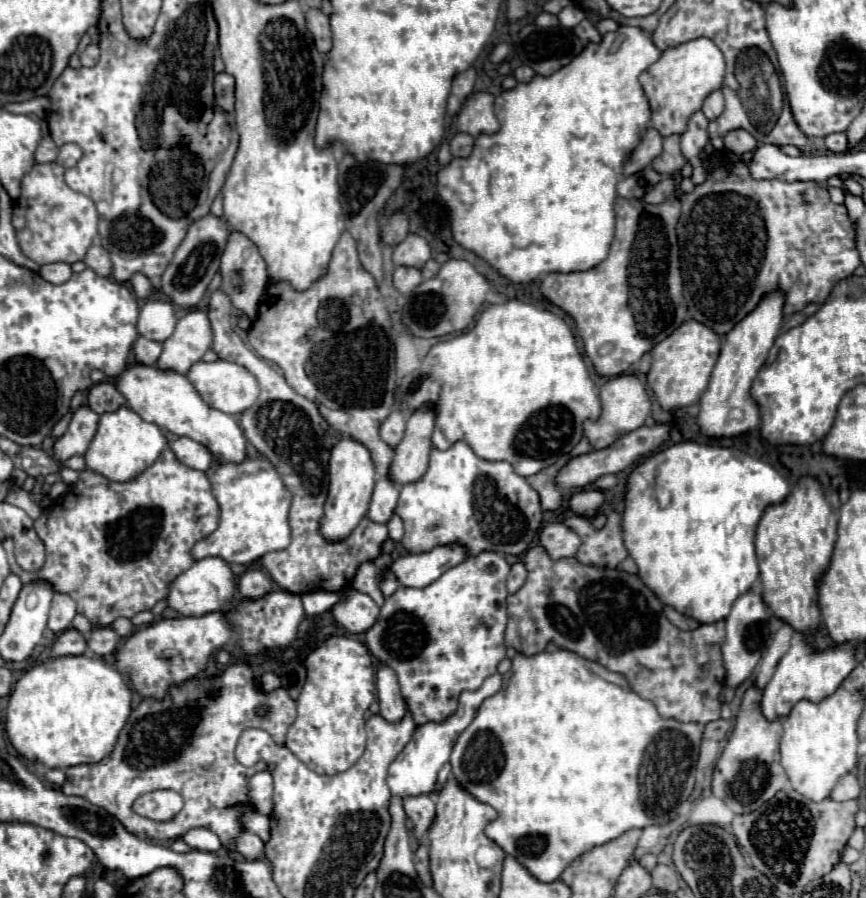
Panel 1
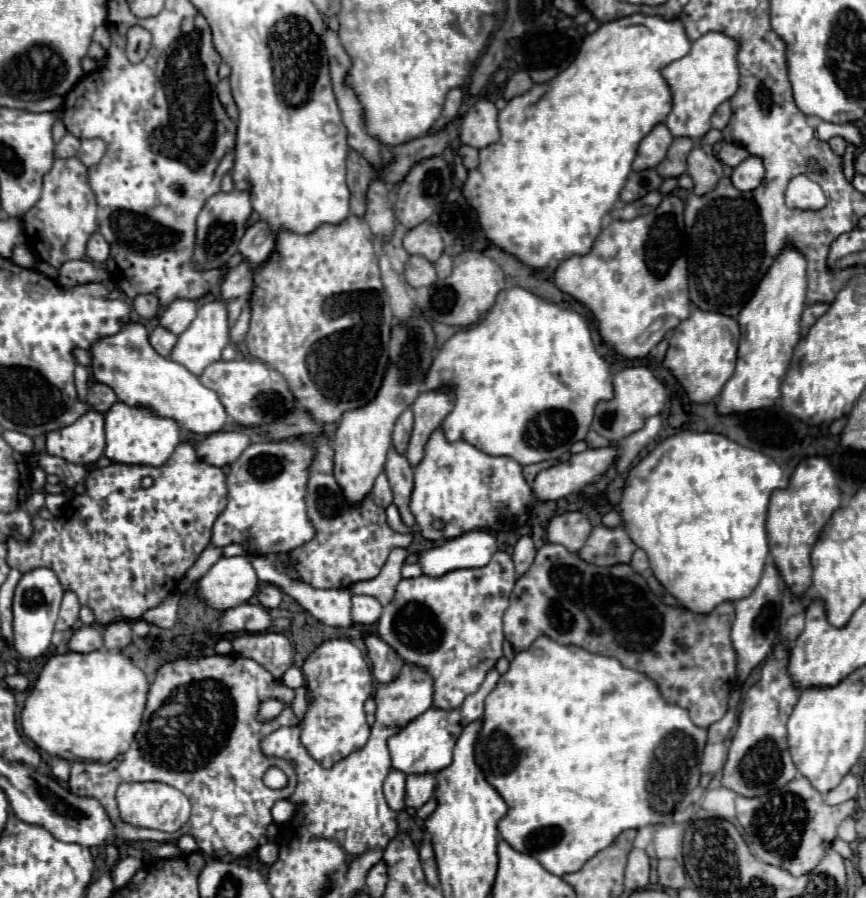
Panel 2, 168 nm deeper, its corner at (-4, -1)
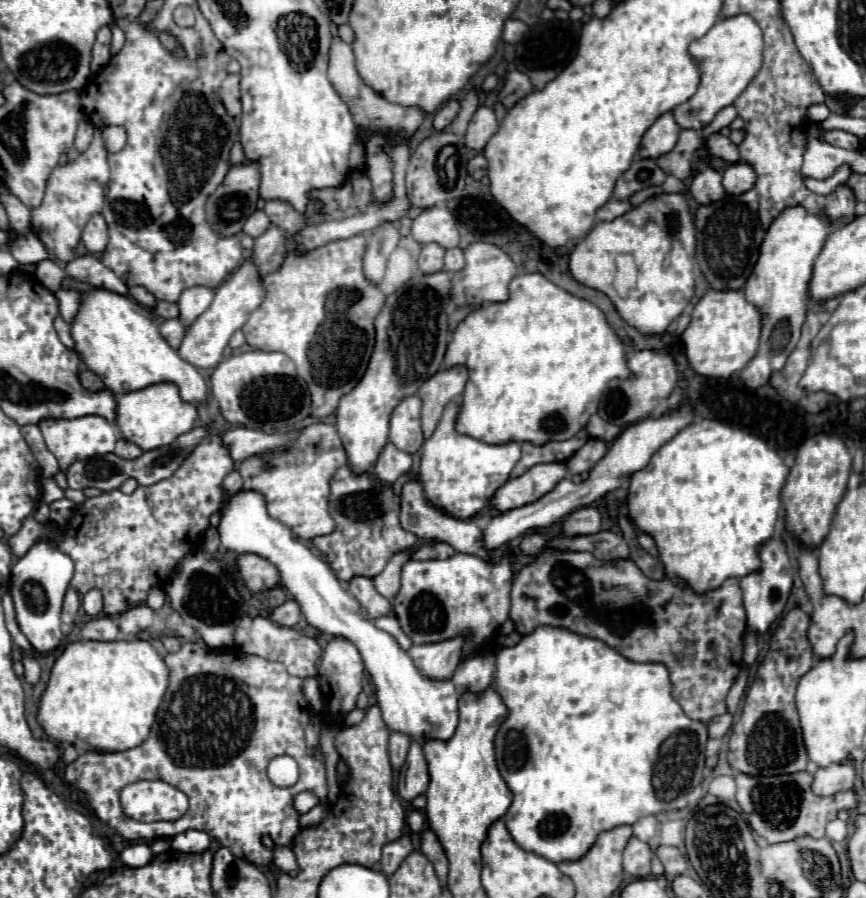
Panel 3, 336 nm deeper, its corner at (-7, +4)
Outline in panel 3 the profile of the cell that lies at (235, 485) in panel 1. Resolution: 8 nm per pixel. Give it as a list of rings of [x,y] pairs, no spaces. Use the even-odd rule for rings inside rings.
[[[314,423],[296,435],[286,449],[272,449],[240,463],[238,473],[244,479],[244,491],[264,495],[268,515],[286,525],[298,539],[314,539],[334,531],[334,521],[328,513],[326,497],[330,495],[328,481],[334,471],[346,465],[346,453],[334,425]],[[274,499],[274,501],[272,501]]]

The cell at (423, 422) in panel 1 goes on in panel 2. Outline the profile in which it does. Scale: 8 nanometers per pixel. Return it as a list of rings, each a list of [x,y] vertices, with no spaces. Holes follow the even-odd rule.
[[[429,390],[421,392],[419,398],[413,402],[415,412],[415,428],[411,434],[411,442],[407,448],[407,460],[411,466],[417,466],[423,458],[425,444],[435,428],[441,426],[443,418],[453,408],[453,396],[447,390]]]

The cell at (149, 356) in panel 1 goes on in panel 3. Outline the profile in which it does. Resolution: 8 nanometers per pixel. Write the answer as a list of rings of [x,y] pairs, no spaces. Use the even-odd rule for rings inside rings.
[[[166,319],[166,321],[160,323],[160,335],[166,339],[166,343],[172,349],[178,349],[180,347],[180,341],[184,337],[184,331],[186,331],[186,327],[178,319]]]

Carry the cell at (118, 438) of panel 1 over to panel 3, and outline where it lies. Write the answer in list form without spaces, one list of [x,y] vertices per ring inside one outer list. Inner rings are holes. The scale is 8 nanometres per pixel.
[[[172,383],[150,385],[140,391],[126,393],[116,405],[116,427],[122,439],[138,445],[142,451],[152,451],[170,445],[180,435],[188,433],[196,421],[196,405],[184,403],[178,395],[178,387]]]

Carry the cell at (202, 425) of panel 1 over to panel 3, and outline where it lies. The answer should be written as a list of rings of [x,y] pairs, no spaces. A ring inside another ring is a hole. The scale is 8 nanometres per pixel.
[[[106,289],[86,293],[86,305],[78,309],[78,317],[72,323],[72,337],[88,369],[102,377],[104,385],[114,393],[130,393],[156,383],[174,383],[186,403],[200,405],[208,399],[204,377],[194,365],[182,361],[178,351],[162,339],[152,309],[126,295]]]

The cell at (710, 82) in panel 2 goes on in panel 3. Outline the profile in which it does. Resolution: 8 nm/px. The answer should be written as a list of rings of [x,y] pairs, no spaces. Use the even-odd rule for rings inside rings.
[[[748,15],[728,17],[724,21],[718,21],[704,37],[692,41],[688,53],[700,67],[700,85],[698,91],[686,103],[678,105],[672,113],[682,129],[700,131],[714,119],[714,115],[722,107],[732,105],[736,97],[746,89],[748,81],[758,73],[762,65],[762,31]]]

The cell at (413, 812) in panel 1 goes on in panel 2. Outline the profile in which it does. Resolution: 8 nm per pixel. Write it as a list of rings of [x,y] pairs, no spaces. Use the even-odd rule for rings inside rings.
[[[411,774],[405,786],[405,806],[421,808],[435,794],[435,778],[431,774]]]

